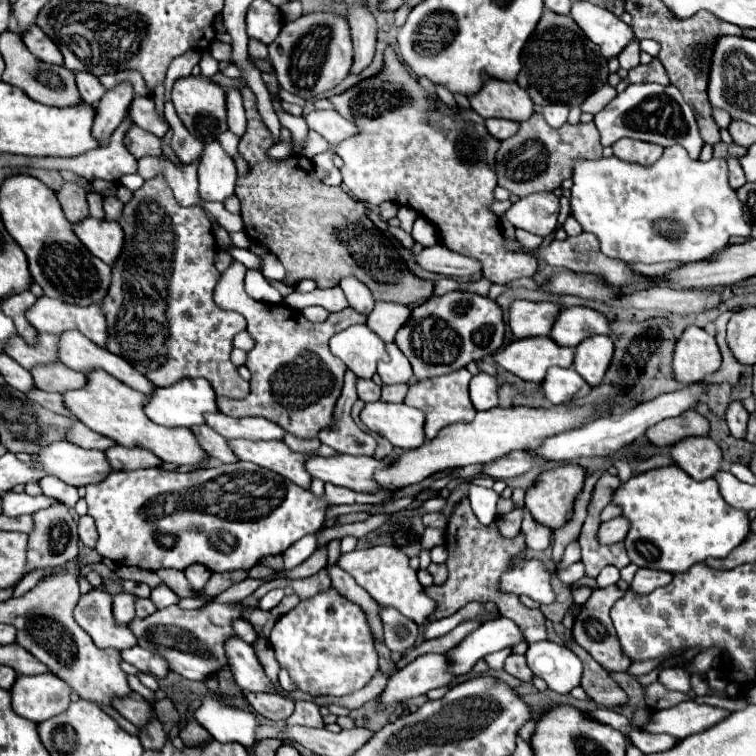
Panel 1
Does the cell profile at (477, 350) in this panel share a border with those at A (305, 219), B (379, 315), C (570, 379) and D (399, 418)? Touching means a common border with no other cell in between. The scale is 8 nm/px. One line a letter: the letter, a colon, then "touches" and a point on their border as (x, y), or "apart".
A: touches (422, 301)
B: touches (403, 324)
C: apart
D: apart

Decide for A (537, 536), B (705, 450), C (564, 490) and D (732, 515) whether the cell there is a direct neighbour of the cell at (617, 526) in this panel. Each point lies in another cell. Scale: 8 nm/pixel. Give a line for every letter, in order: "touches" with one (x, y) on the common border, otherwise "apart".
A: apart
B: apart
C: apart
D: touches (629, 526)

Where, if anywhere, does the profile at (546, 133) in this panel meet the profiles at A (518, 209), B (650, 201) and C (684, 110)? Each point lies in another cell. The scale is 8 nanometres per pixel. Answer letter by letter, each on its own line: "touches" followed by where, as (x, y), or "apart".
A: touches (536, 192)
B: touches (583, 160)
C: touches (598, 133)

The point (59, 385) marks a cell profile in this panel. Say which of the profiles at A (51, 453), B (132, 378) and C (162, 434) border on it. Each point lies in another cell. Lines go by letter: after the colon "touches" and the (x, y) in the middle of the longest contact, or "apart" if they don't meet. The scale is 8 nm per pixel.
A: apart
B: touches (71, 368)
C: touches (78, 388)

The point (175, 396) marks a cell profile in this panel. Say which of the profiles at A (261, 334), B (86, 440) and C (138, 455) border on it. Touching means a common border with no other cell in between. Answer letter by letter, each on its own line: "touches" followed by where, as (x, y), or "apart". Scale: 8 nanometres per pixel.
A: touches (217, 404)
B: apart
C: apart

